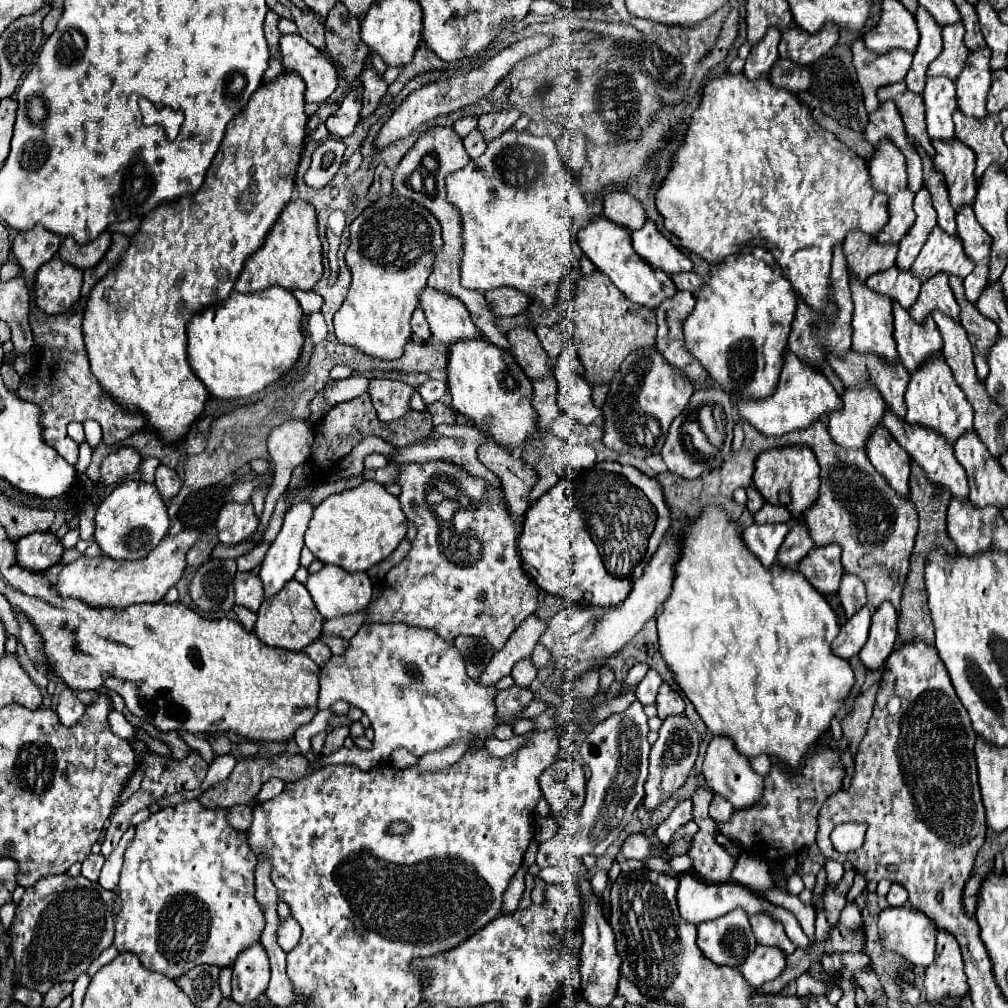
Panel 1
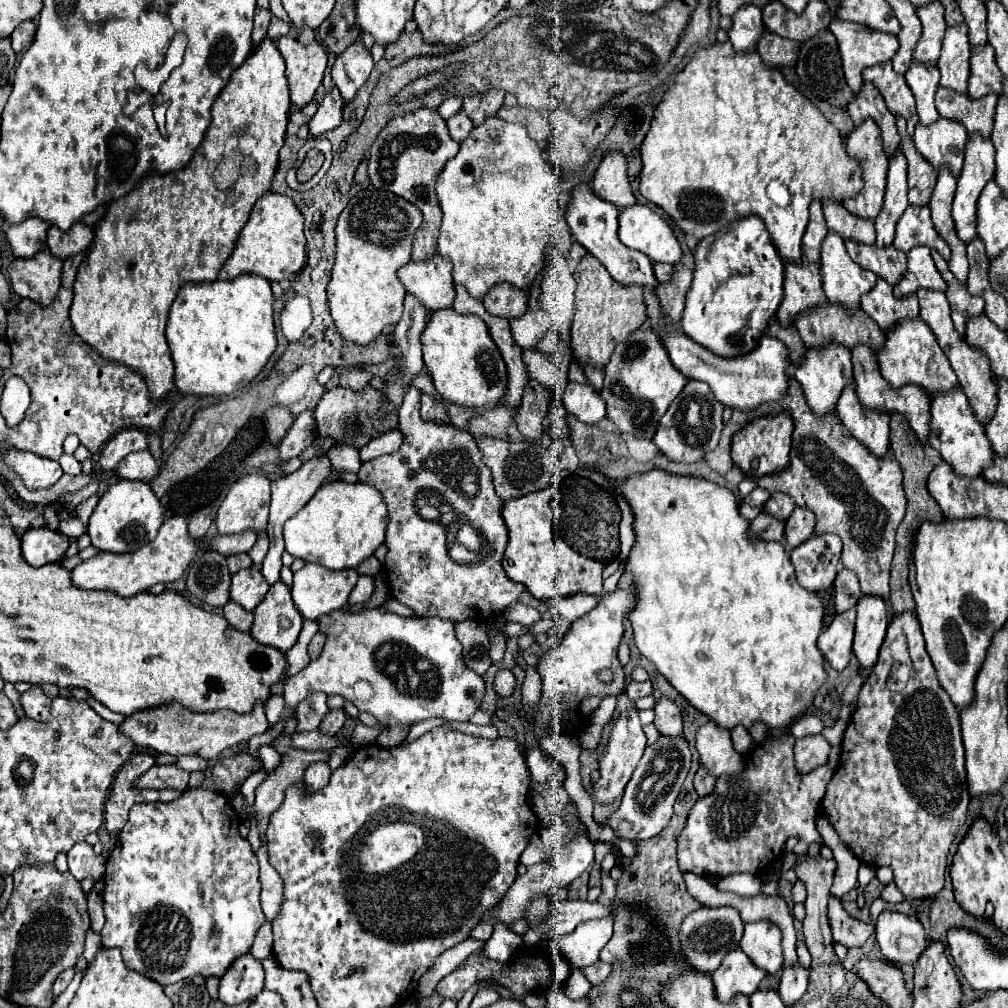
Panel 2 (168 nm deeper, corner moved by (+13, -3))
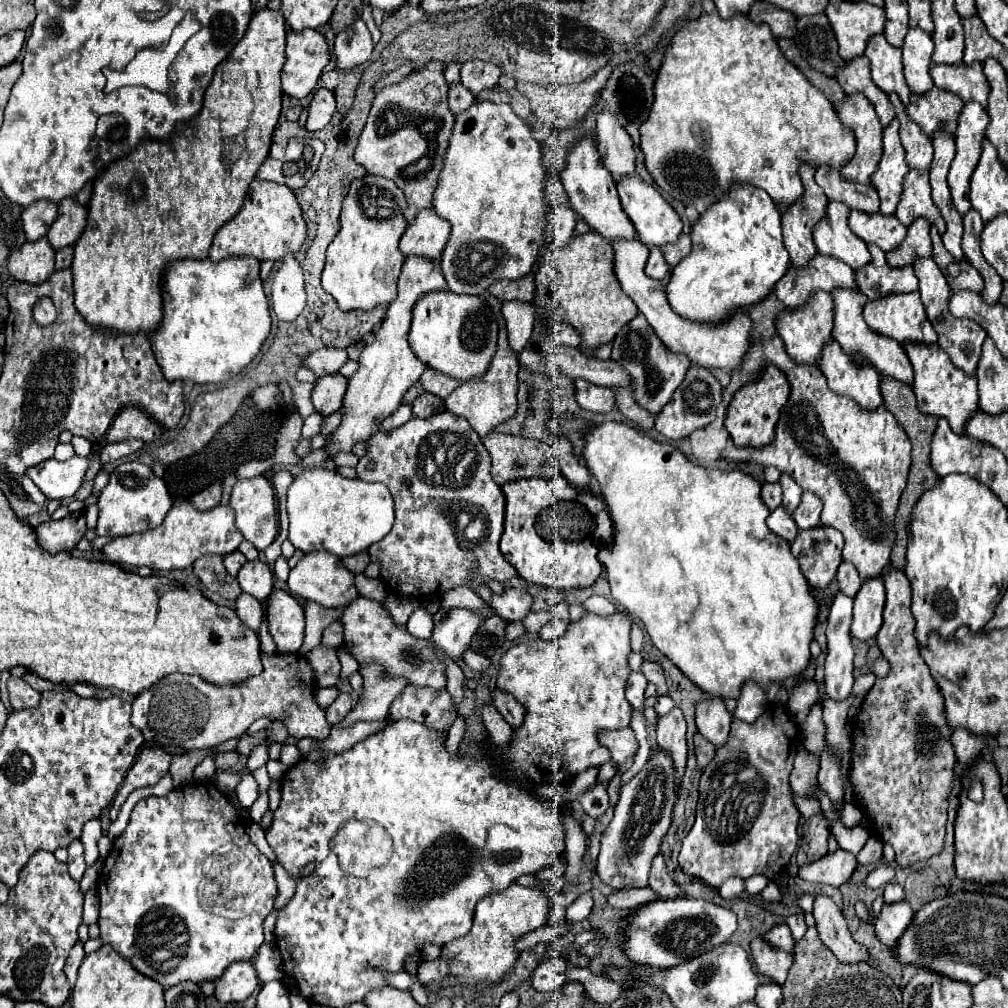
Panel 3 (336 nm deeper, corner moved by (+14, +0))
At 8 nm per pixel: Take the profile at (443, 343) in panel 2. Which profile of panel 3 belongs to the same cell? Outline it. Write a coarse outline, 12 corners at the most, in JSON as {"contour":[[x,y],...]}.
{"contour":[[432,290],[408,334],[428,368],[484,374],[498,320],[480,296]]}

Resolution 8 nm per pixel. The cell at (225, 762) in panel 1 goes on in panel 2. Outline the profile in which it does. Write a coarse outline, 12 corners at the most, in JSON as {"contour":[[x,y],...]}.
{"contour":[[133,755],[115,775],[105,827],[119,833],[135,803],[175,801],[185,791],[135,786],[155,759]]}

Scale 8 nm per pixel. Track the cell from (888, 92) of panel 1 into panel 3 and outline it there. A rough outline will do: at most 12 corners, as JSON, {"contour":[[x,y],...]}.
{"contour":[[882,34],[868,40],[872,80],[896,92],[904,106],[910,88],[902,74],[900,48]]}

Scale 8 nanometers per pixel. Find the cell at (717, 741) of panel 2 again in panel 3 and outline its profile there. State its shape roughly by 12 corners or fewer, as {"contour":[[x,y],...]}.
{"contour":[[722,698],[696,702],[698,732],[714,746],[728,738],[732,714]]}

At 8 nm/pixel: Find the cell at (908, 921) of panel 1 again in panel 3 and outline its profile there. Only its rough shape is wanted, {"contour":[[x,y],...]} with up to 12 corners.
{"contour":[[908,902],[886,904],[876,916],[876,936],[890,950],[912,920]]}

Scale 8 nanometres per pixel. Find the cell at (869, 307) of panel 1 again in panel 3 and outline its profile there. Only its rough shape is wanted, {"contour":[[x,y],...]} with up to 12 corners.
{"contour":[[830,200],[814,228],[818,252],[866,266],[868,246],[848,228],[850,208]]}

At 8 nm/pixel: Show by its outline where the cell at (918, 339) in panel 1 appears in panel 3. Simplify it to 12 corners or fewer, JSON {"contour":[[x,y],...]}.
{"contour":[[876,244],[872,260],[854,272],[868,298],[918,290],[912,266],[888,266]]}

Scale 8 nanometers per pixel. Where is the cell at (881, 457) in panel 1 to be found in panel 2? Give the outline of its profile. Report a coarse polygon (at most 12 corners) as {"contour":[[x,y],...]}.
{"contour":[[845,389],[837,415],[871,455],[889,451],[889,417]]}

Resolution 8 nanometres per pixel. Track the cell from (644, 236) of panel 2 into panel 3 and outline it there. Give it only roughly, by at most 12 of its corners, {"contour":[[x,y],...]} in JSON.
{"contour":[[638,174],[618,180],[624,212],[646,246],[674,242],[682,220]]}

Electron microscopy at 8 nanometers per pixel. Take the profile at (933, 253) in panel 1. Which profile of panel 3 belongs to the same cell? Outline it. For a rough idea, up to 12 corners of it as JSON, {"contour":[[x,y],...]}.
{"contour":[[908,170],[896,216],[904,226],[924,216],[944,234],[930,198],[928,170]]}

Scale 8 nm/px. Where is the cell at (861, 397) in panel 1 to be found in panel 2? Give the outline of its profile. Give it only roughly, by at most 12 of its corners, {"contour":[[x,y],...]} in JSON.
{"contour":[[807,351],[795,379],[815,417],[855,387],[851,353]]}

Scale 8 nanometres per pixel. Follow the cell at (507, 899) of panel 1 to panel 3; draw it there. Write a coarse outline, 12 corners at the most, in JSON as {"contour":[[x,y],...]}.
{"contour":[[444,958],[424,960],[417,970],[422,984],[440,980],[448,972]]}

